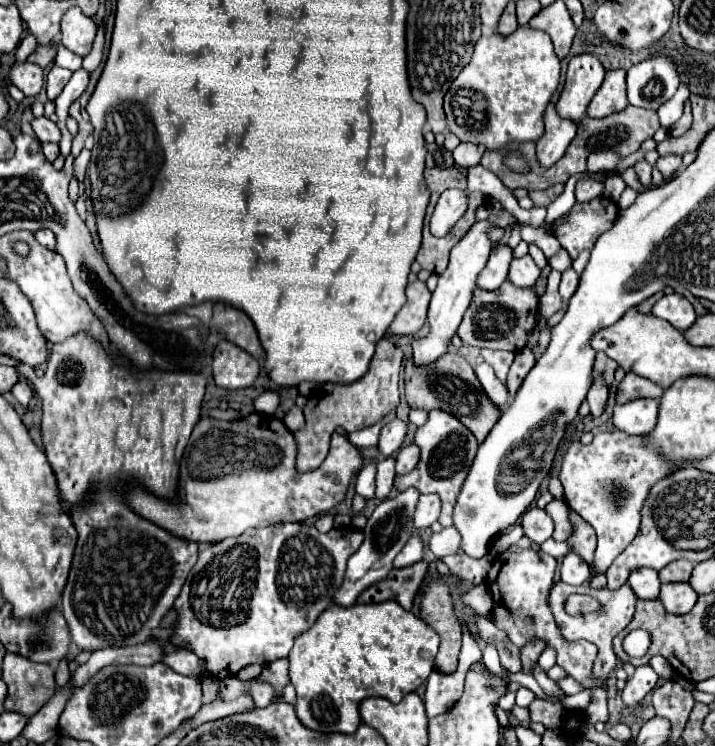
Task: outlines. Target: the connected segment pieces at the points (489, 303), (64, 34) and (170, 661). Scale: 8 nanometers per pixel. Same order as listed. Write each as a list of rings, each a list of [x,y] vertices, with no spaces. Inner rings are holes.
[[[503,282],[497,290],[487,292],[481,288],[473,290],[471,306],[467,308],[463,322],[459,324],[457,336],[467,346],[475,348],[491,348],[491,350],[509,350],[517,352],[525,346],[527,332],[533,330],[533,318],[537,312],[539,296],[535,288],[517,288],[511,282]]]
[[[79,8],[67,10],[61,18],[61,44],[79,56],[87,56],[91,52],[95,32],[97,26],[93,18],[85,16]]]
[[[167,650],[167,658],[163,658],[163,662],[183,676],[193,676],[199,680],[205,676],[201,660],[189,650]]]

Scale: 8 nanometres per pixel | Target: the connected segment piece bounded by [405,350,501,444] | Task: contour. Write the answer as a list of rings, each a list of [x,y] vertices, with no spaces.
[[[453,350],[443,354],[443,358],[439,358],[439,362],[433,362],[431,366],[415,366],[415,362],[411,362],[409,358],[405,366],[405,398],[409,408],[419,408],[427,412],[439,408],[447,414],[453,414],[475,434],[479,444],[485,440],[485,436],[491,432],[491,428],[501,416],[501,412],[481,392],[481,384],[475,378],[469,362]]]

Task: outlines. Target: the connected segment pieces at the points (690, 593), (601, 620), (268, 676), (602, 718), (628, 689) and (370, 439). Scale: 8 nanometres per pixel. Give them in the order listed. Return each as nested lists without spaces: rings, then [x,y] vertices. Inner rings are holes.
[[[689,582],[661,584],[659,600],[663,602],[665,610],[671,614],[687,614],[695,606],[697,598],[699,594],[689,586]]]
[[[557,582],[553,584],[551,588],[551,596],[549,596],[549,606],[553,610],[553,616],[557,620],[557,626],[561,630],[561,634],[567,638],[567,640],[587,640],[593,642],[597,648],[599,648],[599,654],[597,654],[597,662],[593,666],[593,674],[601,680],[607,680],[609,672],[615,668],[617,664],[617,656],[613,652],[613,646],[611,646],[611,640],[631,622],[633,614],[635,614],[635,604],[637,604],[637,598],[635,598],[635,592],[625,584],[621,586],[619,590],[609,590],[609,588],[601,588],[601,590],[593,590],[589,588],[587,584],[585,586],[567,586],[563,582]],[[571,594],[587,594],[587,596],[593,596],[599,600],[601,604],[601,610],[599,612],[591,612],[591,614],[579,614],[579,616],[569,616],[565,614],[565,600],[571,596]]]
[[[287,658],[275,660],[275,662],[267,664],[267,666],[263,666],[263,672],[259,674],[259,678],[263,678],[263,682],[271,682],[271,686],[275,686],[275,690],[279,690],[279,694],[283,694],[285,686],[289,684],[287,668],[289,668]]]
[[[593,688],[593,696],[595,696],[595,700],[591,702],[586,710],[585,721],[593,725],[598,722],[606,723],[609,720],[609,712],[607,712],[607,690]]]
[[[639,666],[635,668],[635,674],[627,680],[627,686],[621,692],[621,698],[627,706],[635,706],[639,704],[657,684],[659,676],[655,674],[655,670],[651,666]]]
[[[389,414],[385,416],[379,424],[373,424],[365,430],[357,430],[357,432],[351,432],[349,434],[349,440],[353,442],[353,446],[359,446],[359,448],[371,448],[371,446],[377,446],[377,440],[379,440],[379,432],[383,428],[383,424],[387,424],[389,420],[393,420],[395,414]]]

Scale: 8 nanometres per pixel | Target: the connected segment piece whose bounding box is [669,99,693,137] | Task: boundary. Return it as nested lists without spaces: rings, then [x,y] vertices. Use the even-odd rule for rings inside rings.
[[[687,99],[685,100],[685,112],[683,112],[681,118],[669,128],[670,136],[679,137],[683,135],[691,127],[692,121],[691,102]]]

